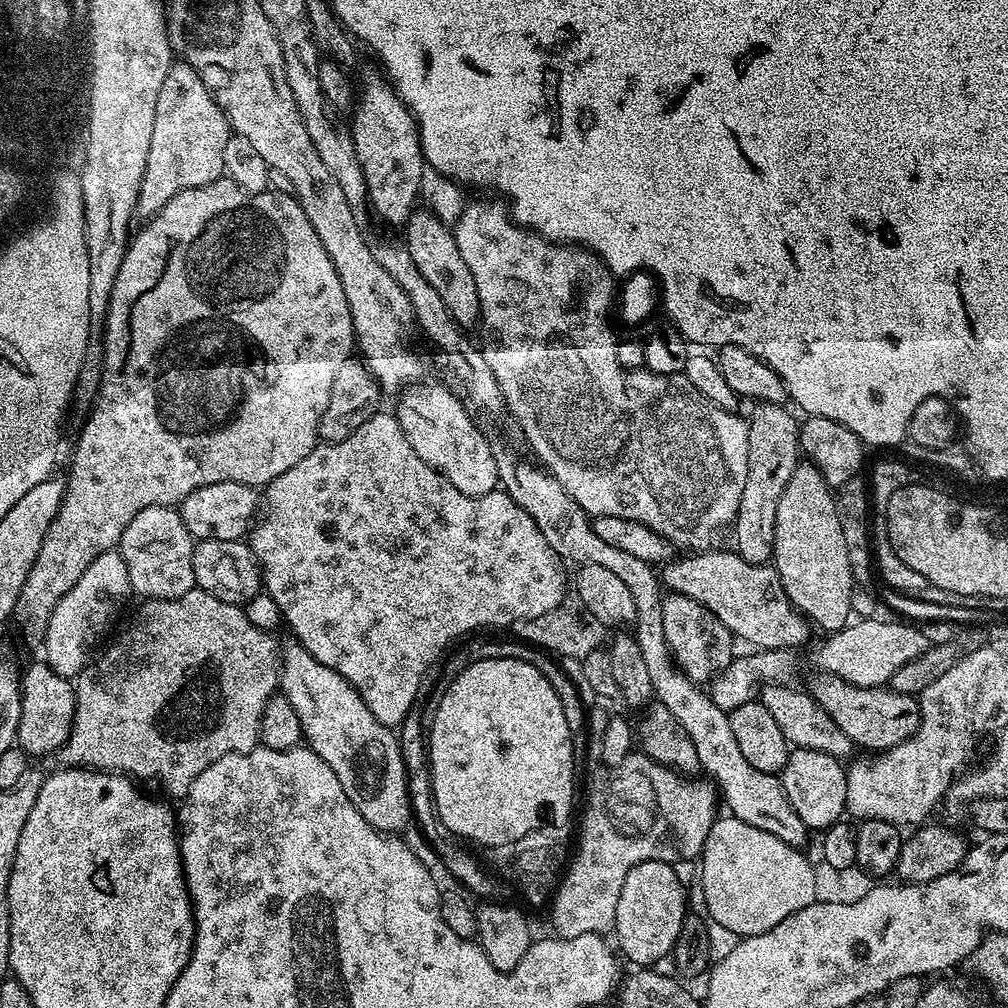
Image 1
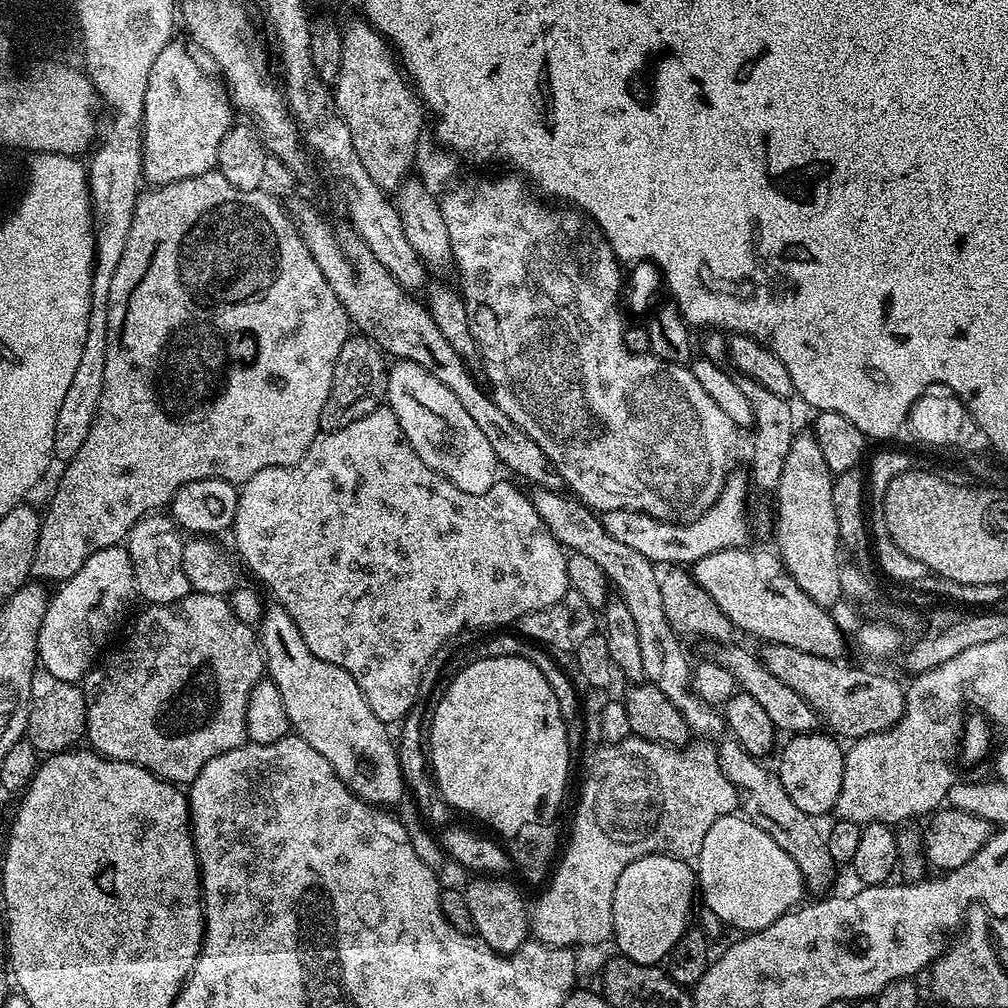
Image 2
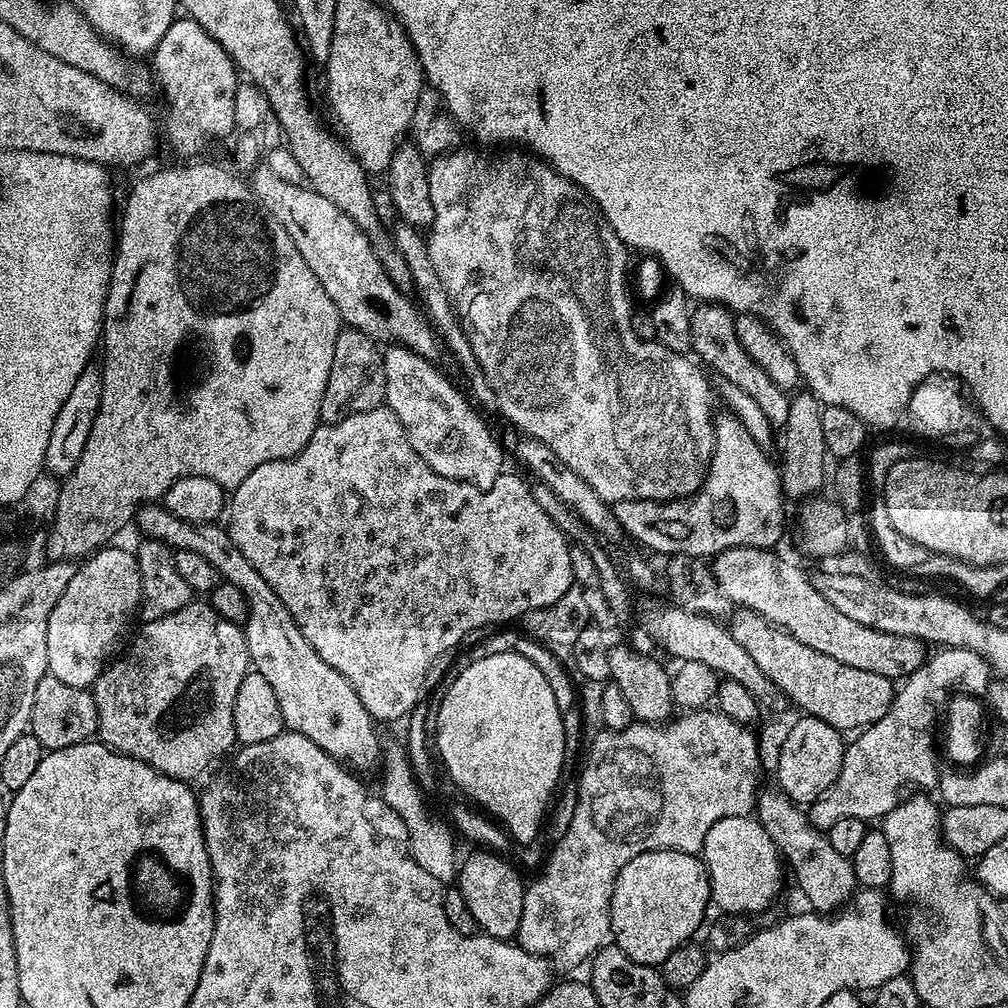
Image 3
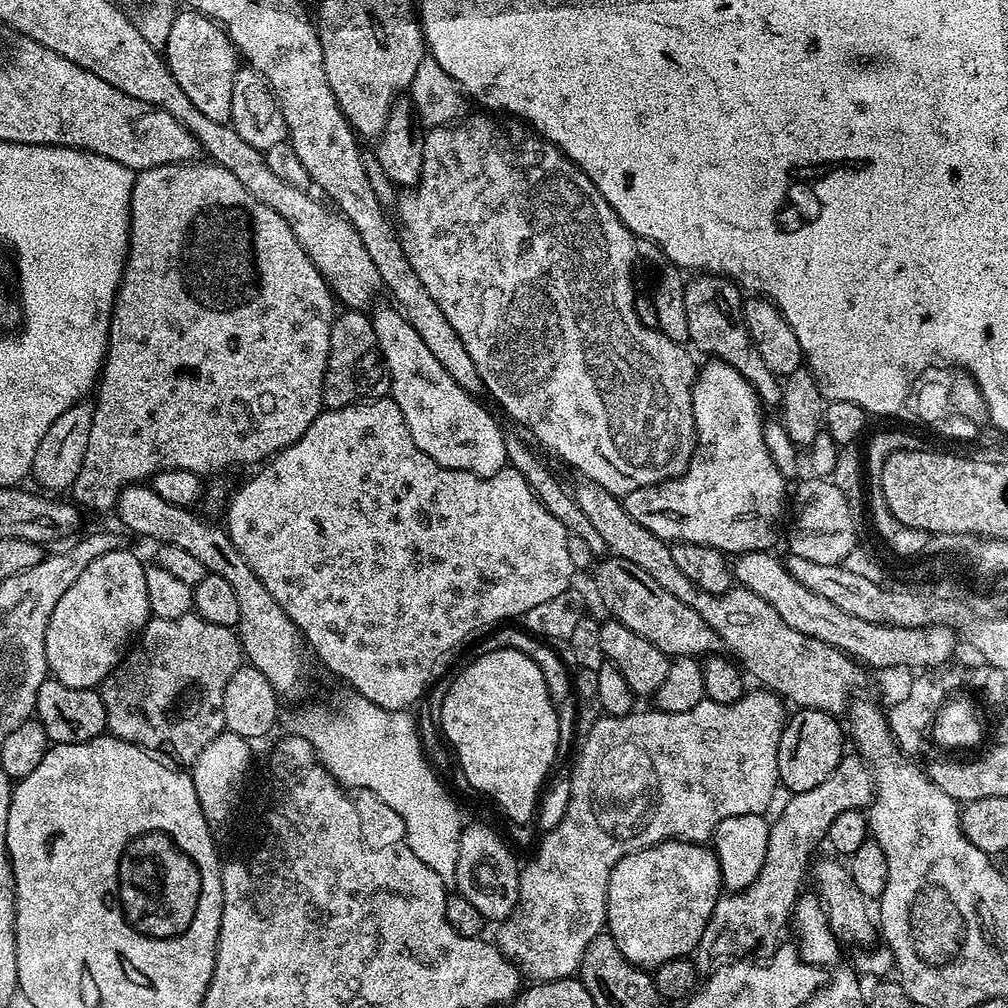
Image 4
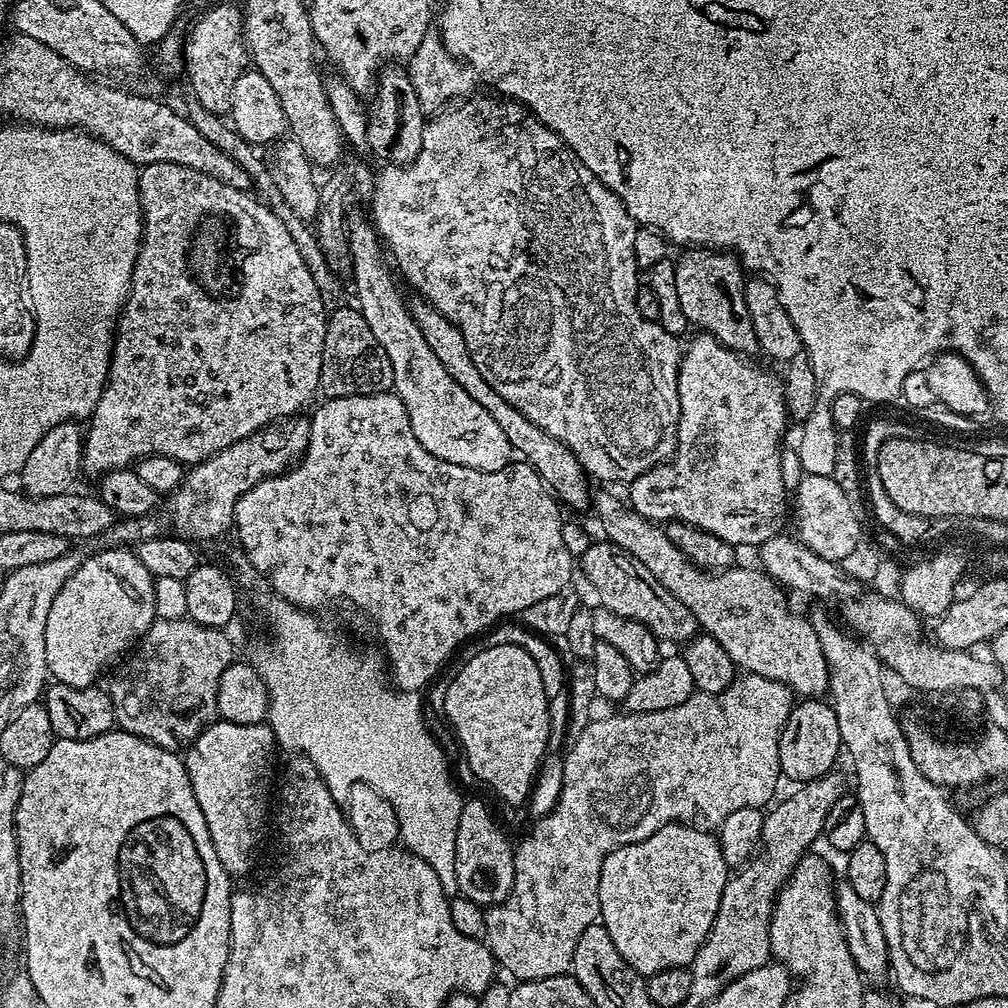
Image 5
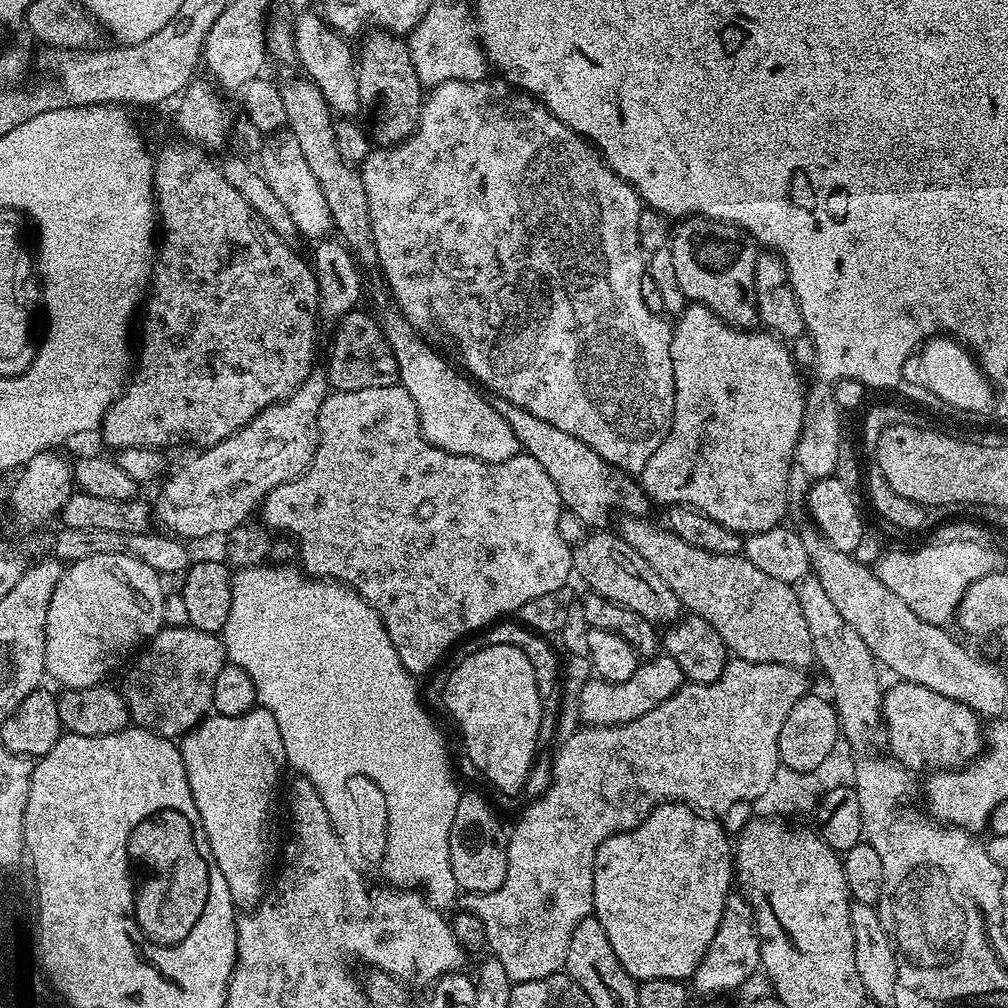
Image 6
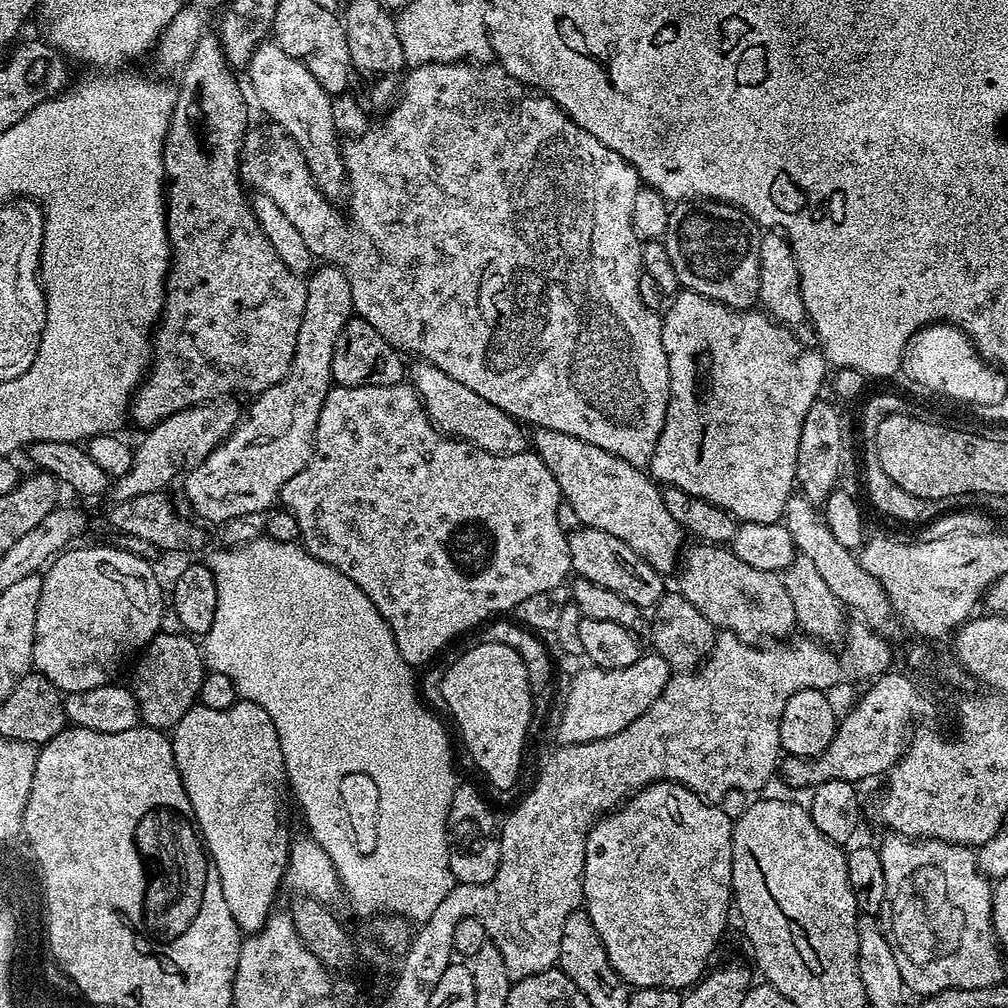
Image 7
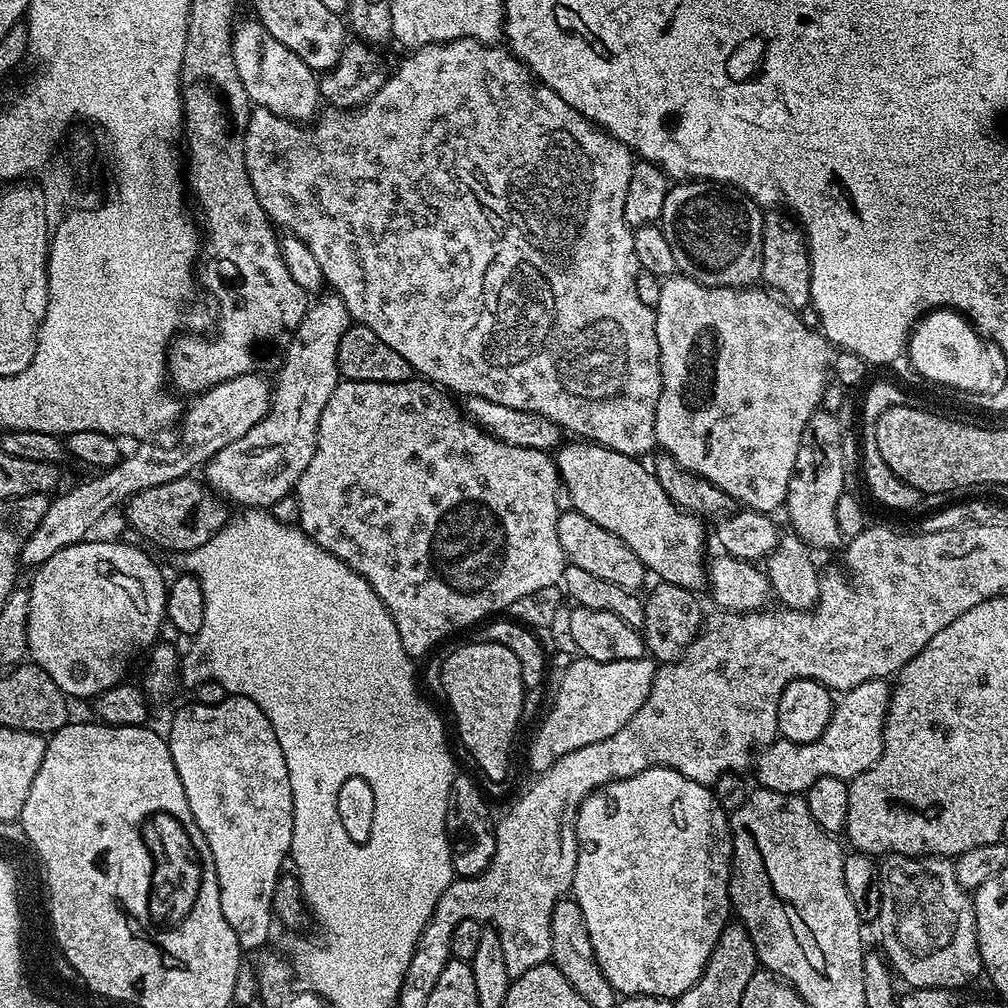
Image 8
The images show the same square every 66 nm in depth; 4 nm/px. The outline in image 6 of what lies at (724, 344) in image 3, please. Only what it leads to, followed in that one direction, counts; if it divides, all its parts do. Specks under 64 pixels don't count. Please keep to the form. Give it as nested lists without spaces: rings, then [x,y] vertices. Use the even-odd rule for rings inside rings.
[[[690,216],[679,221],[670,236],[674,258],[674,278],[682,286],[685,301],[706,306],[716,316],[721,316],[728,325],[737,330],[752,330],[758,319],[755,298],[755,262],[758,245],[742,228],[725,224],[723,220],[710,220],[706,216]]]

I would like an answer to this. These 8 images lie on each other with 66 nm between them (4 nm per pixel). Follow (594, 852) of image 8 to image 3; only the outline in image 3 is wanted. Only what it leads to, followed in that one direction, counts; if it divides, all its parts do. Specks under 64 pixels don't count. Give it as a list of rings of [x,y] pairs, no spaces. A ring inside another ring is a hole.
[[[663,848],[657,852],[638,854],[618,874],[612,895],[612,935],[617,948],[639,964],[658,966],[678,946],[689,943],[704,920],[704,911],[710,908],[712,899],[711,882],[705,863],[699,855],[690,852],[676,852]]]

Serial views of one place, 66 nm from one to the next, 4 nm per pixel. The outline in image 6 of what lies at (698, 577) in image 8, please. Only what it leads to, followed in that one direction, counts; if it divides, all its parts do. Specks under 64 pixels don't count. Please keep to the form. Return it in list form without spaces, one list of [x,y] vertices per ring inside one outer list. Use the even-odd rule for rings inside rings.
[[[492,396],[491,402],[494,410],[510,422],[510,430],[514,430],[514,438],[518,438],[521,449],[532,456],[534,462],[539,462],[546,474],[550,474],[550,482],[558,486],[561,505],[578,514],[582,522],[590,526],[607,525],[604,523],[615,508],[621,508],[621,513],[630,516],[649,515],[650,501],[639,483],[629,473],[615,468],[606,462],[606,458],[590,450],[586,442],[574,438],[574,434],[566,434],[566,430],[558,430],[558,426],[550,426],[550,422],[542,422],[542,418],[534,418],[534,414],[514,406],[506,398]]]

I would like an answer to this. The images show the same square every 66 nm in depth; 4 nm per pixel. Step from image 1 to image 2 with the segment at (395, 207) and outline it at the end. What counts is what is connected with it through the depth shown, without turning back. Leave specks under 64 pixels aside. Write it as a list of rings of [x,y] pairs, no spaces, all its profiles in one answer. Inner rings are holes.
[[[355,18],[342,28],[342,66],[338,66],[338,78],[334,85],[336,105],[350,129],[354,151],[362,158],[366,174],[383,190],[395,190],[404,183],[413,167],[416,143],[425,129],[426,109],[418,99],[418,93],[398,63],[391,44],[363,18]]]

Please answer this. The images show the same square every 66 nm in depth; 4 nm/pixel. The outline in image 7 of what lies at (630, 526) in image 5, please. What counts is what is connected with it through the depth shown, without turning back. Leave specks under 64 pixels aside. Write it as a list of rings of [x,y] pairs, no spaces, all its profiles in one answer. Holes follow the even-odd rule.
[[[703,542],[695,546],[697,548],[683,553],[678,568],[678,592],[704,614],[716,630],[733,632],[740,640],[755,645],[780,642],[793,635],[792,628],[797,627],[794,605],[777,573],[758,570],[742,562],[742,558],[735,556],[728,546]]]

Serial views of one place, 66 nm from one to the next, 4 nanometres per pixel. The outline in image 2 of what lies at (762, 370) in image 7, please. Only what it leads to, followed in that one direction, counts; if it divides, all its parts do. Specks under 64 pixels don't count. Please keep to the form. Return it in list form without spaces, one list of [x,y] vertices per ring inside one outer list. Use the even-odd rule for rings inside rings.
[[[729,475],[714,506],[687,522],[659,520],[645,512],[630,510],[610,510],[600,516],[600,521],[606,534],[610,534],[617,542],[638,550],[638,554],[642,554],[657,566],[691,566],[711,552],[743,548],[749,543],[748,488],[750,489],[750,480],[747,475]]]

